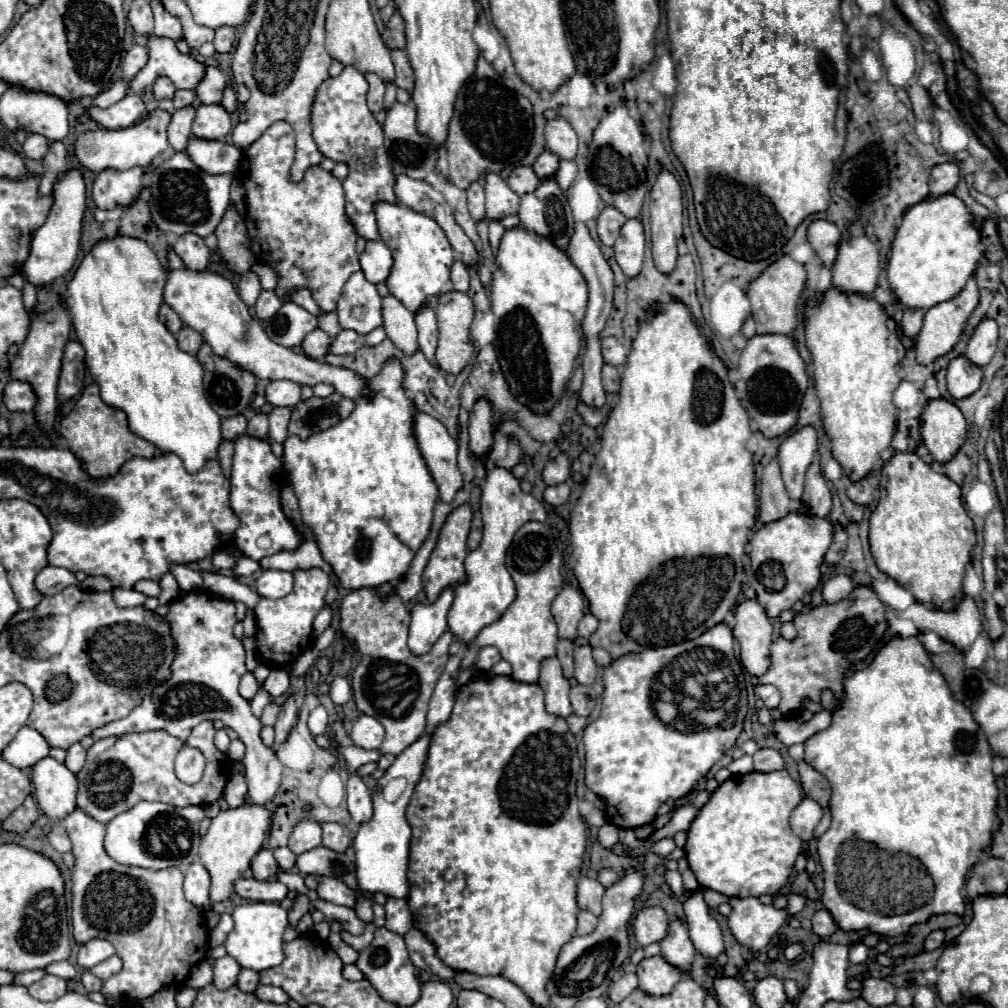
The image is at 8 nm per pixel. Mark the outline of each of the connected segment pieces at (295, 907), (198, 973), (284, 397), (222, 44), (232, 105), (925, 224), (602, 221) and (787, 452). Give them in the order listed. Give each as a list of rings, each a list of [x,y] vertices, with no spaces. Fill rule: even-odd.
[[[298,894],[298,896],[294,898],[294,904],[292,904],[290,912],[288,912],[290,924],[292,924],[292,926],[296,926],[296,924],[298,924],[298,920],[308,912],[308,908],[310,908],[310,898],[308,898],[306,894]]]
[[[204,960],[200,964],[196,964],[196,968],[192,968],[188,980],[186,980],[186,986],[194,988],[194,990],[200,990],[204,986],[208,986],[212,982],[212,966]]]
[[[276,380],[266,384],[266,402],[272,406],[296,406],[300,402],[300,384],[290,380]]]
[[[222,26],[216,30],[216,38],[214,38],[214,46],[216,52],[224,54],[224,52],[232,52],[234,48],[234,38],[236,38],[236,28],[232,26]]]
[[[226,88],[226,90],[224,90],[222,106],[224,106],[224,110],[226,110],[228,114],[236,112],[236,108],[238,108],[238,100],[236,100],[236,94],[234,94],[234,90],[232,90],[232,88]]]
[[[954,194],[940,198],[930,196],[904,214],[886,267],[888,282],[904,308],[928,310],[954,298],[968,278],[974,276],[982,256],[980,232],[966,204]]]
[[[606,206],[602,214],[598,216],[598,236],[604,246],[612,246],[620,234],[620,228],[624,226],[624,214],[618,212],[612,206]]]
[[[812,426],[790,434],[778,448],[778,462],[782,468],[782,480],[790,498],[796,502],[804,490],[804,474],[816,456],[816,430]]]

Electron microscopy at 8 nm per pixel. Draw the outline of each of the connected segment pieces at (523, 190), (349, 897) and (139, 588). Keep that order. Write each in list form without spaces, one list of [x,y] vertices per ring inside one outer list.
[[[520,166],[520,168],[514,168],[514,172],[510,174],[508,178],[508,186],[518,194],[518,196],[524,196],[528,192],[534,192],[538,188],[540,180],[536,178],[534,170],[530,166]]]
[[[320,878],[318,896],[322,900],[328,900],[340,906],[348,906],[348,908],[356,906],[356,892],[352,892],[352,888],[348,888],[344,882],[336,878]]]
[[[140,580],[140,584],[134,584],[136,592],[142,592],[144,596],[158,596],[160,594],[160,586],[154,580]]]

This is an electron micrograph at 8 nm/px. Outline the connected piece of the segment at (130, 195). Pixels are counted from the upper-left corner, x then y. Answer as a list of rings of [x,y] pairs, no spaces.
[[[136,166],[124,172],[104,170],[96,176],[92,186],[92,198],[96,208],[114,210],[118,206],[132,204],[142,190],[144,168]]]

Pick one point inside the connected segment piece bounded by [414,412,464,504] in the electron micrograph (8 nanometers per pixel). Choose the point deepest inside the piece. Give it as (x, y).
(439, 449)

